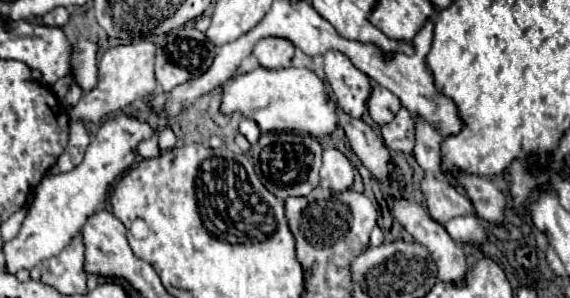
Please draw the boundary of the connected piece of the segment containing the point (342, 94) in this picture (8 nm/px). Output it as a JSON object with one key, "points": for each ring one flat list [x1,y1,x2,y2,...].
{"points":[[340,51,324,55,324,73,340,107,352,117,362,117,366,99,370,97,370,77,360,73,352,61]]}

